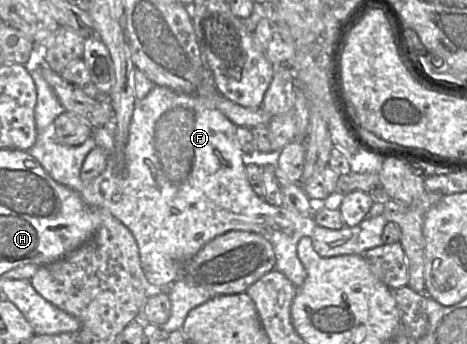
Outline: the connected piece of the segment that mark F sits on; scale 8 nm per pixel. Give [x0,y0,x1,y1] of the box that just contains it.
[26,56,389,290]

